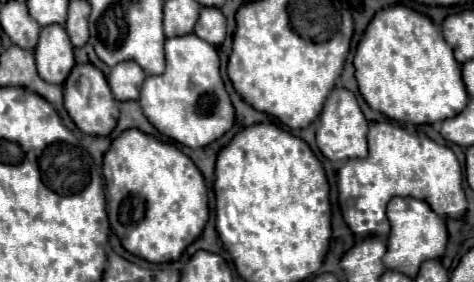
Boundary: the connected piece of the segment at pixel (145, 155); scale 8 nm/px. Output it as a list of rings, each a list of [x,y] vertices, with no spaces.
[[[138,128],[124,130],[104,154],[108,220],[122,246],[148,262],[172,262],[204,230],[208,198],[202,172],[174,144],[160,142]]]

